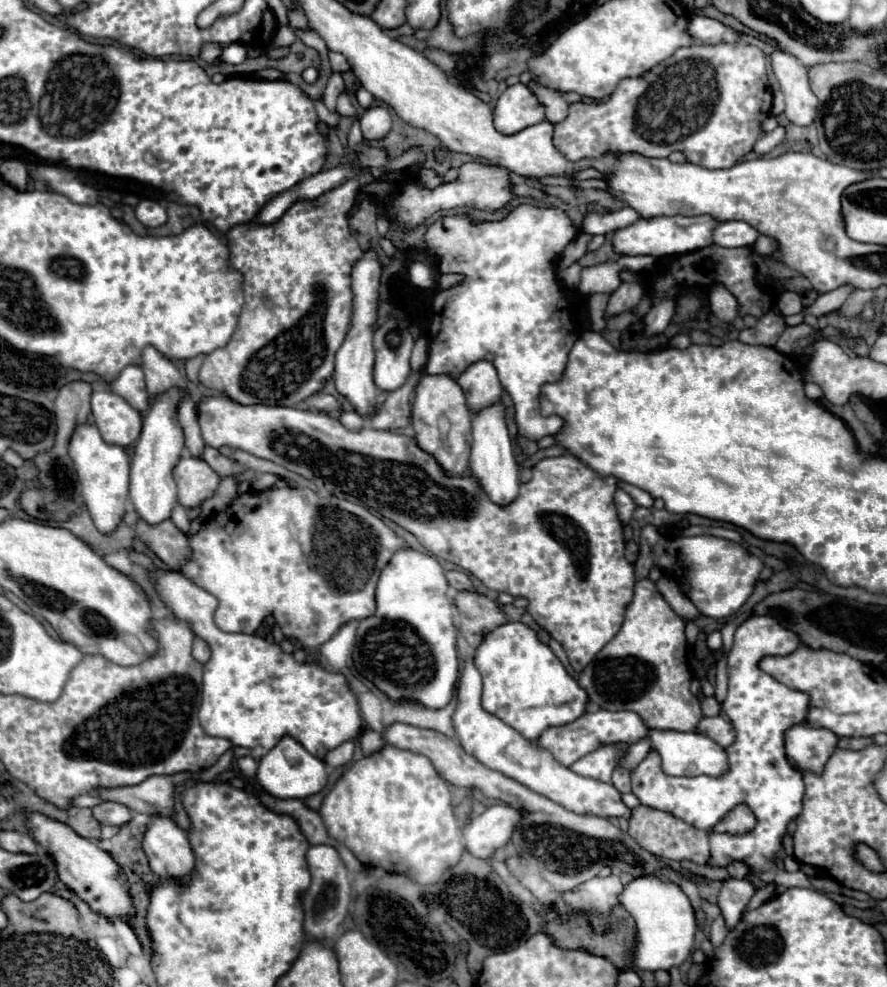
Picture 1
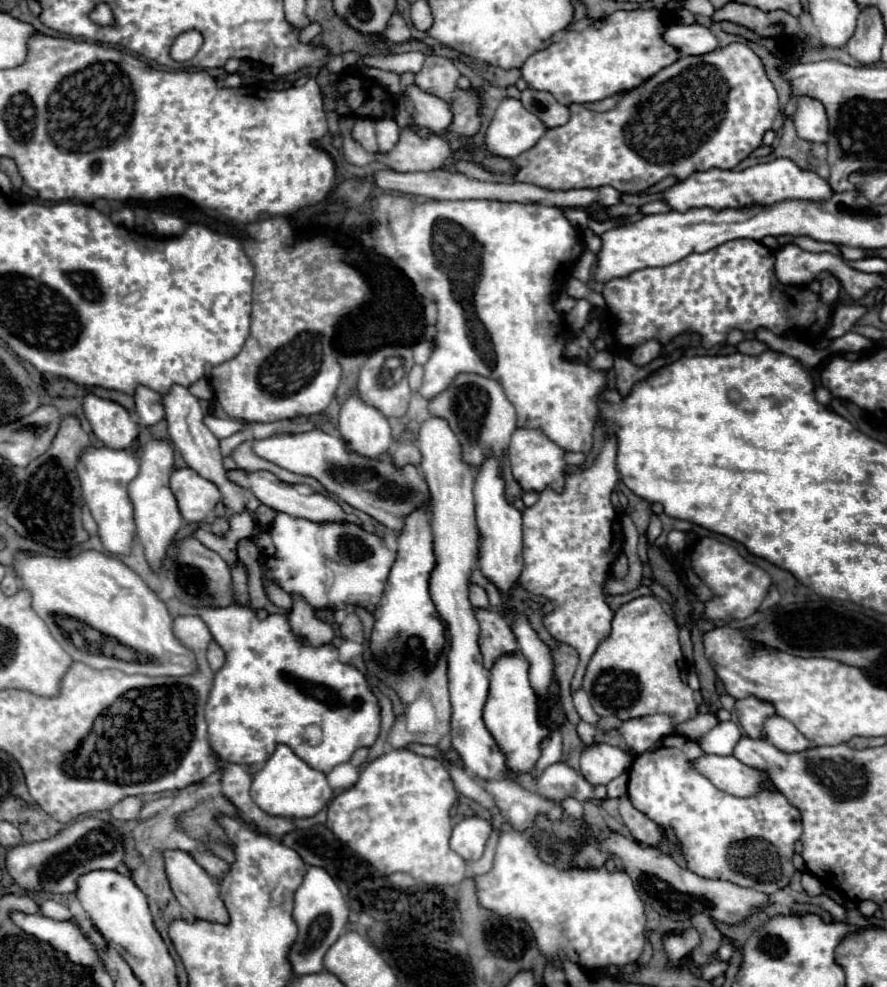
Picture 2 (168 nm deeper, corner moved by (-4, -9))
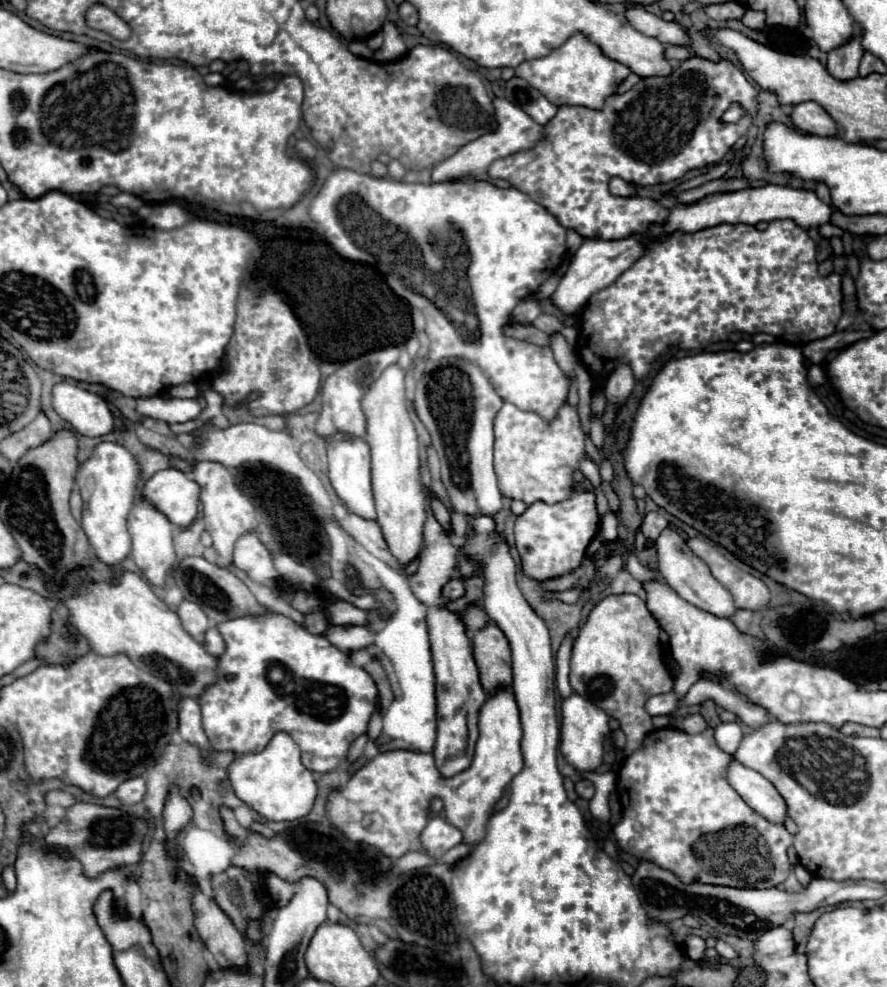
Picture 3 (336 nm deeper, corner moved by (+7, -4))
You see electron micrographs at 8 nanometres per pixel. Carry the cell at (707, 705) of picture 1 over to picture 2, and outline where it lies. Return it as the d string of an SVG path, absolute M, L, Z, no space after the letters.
M697 714L693 720L687 720L687 722L681 722L677 732L681 732L683 736L689 736L691 740L697 740L697 738L703 738L711 728L715 728L719 724L719 720L713 716L713 714Z

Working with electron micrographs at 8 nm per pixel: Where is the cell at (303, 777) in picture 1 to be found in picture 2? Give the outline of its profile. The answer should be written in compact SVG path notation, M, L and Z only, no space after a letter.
M285 744L277 746L273 756L263 764L263 770L253 776L251 798L255 804L271 816L281 818L311 818L333 798L333 790L327 784L323 772L309 768L293 750Z

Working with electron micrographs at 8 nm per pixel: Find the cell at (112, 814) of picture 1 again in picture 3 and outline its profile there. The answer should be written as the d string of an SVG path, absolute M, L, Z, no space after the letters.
M136 777L136 779L128 779L124 781L118 789L116 789L116 799L122 805L134 805L142 801L142 795L146 793L146 781L144 777Z

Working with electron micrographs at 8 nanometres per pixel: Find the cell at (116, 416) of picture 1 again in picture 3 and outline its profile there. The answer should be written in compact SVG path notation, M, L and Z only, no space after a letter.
M58 383L52 391L52 405L80 435L102 437L114 429L114 415L108 403L78 385Z

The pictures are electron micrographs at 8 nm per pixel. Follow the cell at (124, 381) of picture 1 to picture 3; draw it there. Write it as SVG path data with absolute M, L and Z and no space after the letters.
M158 395L136 399L136 411L142 417L162 419L166 423L184 423L196 419L200 409L202 407L196 399L162 399Z

